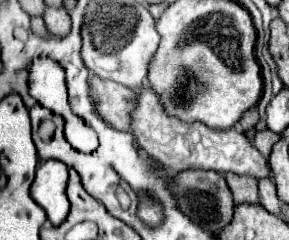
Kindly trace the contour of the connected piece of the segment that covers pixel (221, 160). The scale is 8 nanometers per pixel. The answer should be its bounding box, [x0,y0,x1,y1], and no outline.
[132,90,270,178]

